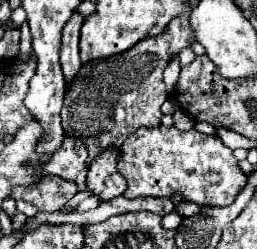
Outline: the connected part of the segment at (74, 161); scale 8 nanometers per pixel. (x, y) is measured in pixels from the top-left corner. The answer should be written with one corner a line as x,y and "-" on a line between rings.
66,136
62,146
58,148
58,152
54,152
50,162
45,164
40,172
56,174
64,180
72,180
78,184
80,190
84,190
86,188
86,174
88,174
86,158
88,158
88,152
86,152
84,144
78,138

